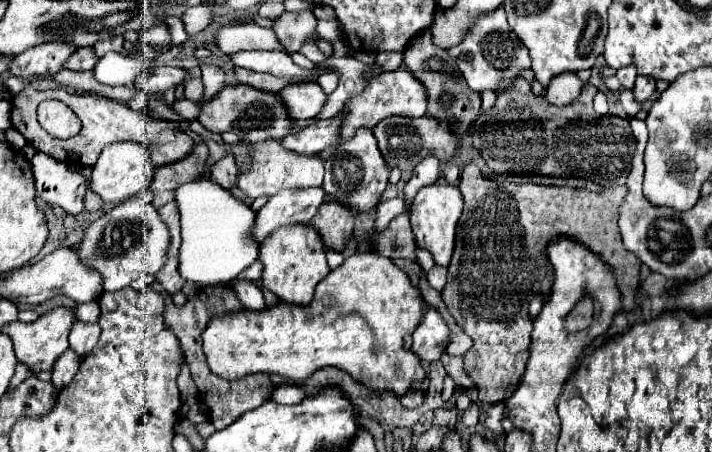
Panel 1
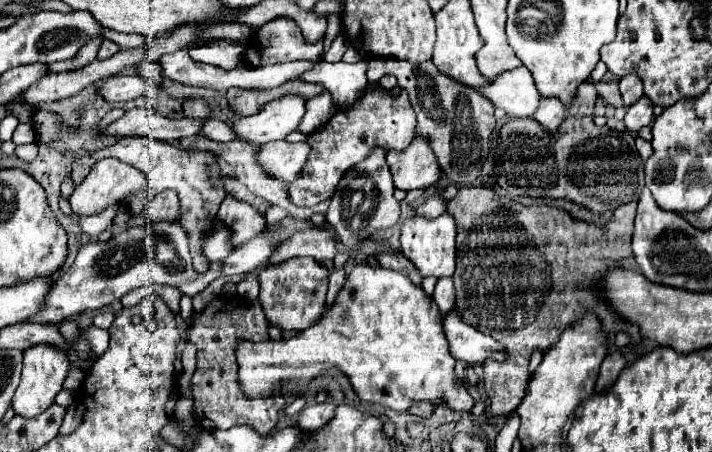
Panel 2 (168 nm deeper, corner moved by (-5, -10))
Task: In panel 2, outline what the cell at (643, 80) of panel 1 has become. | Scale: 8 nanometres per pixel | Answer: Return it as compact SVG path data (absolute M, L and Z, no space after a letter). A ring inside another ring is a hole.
M642 96L636 104L632 104L628 110L626 110L626 116L624 116L624 124L628 130L632 132L638 132L640 128L648 126L652 122L652 102L650 98Z

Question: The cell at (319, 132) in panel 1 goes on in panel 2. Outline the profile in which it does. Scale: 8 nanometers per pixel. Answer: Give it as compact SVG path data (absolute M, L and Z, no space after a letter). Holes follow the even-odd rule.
M270 142L260 148L260 162L266 172L276 174L274 178L282 178L284 182L294 182L298 174L302 174L302 166L306 164L310 156L310 144L308 142Z

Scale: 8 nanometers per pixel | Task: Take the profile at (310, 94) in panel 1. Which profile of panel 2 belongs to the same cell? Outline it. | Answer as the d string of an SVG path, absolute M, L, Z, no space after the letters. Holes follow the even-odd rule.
M288 94L268 102L262 112L236 118L232 122L232 130L246 142L266 144L272 140L284 140L290 132L298 128L306 114L306 98Z

